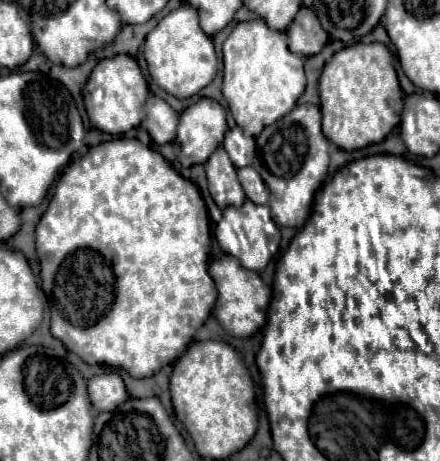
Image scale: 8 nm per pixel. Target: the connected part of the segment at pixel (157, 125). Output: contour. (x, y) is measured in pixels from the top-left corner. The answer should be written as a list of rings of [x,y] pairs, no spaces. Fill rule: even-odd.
[[[149,95],[145,103],[145,129],[155,145],[165,145],[175,139],[177,121],[179,115],[163,99]]]

